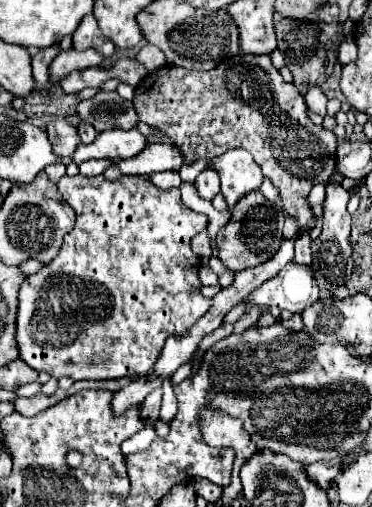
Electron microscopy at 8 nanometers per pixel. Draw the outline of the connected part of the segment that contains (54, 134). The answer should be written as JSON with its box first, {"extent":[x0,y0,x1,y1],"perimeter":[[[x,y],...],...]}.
{"extent":[45,120,79,158],"perimeter":[[[55,120],[47,124],[45,132],[57,156],[69,156],[69,158],[73,156],[75,148],[79,146],[79,136],[73,126],[69,126],[65,120]]]}

